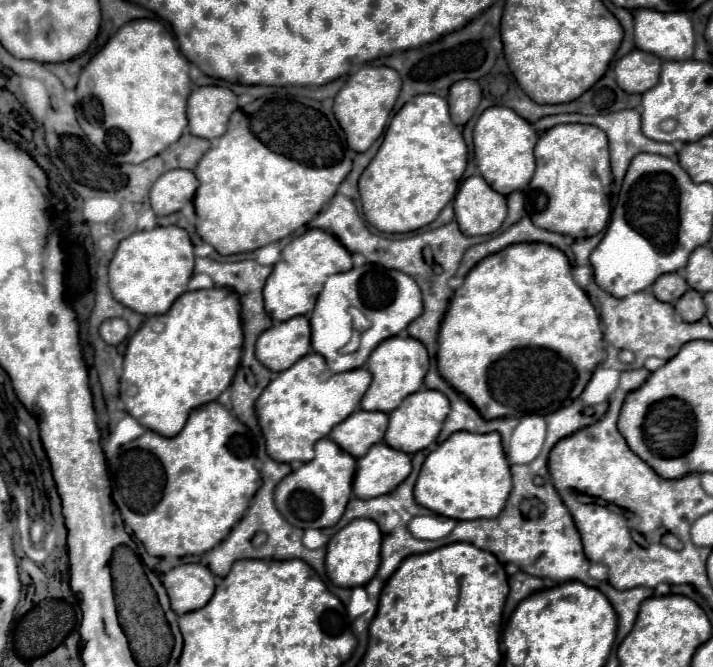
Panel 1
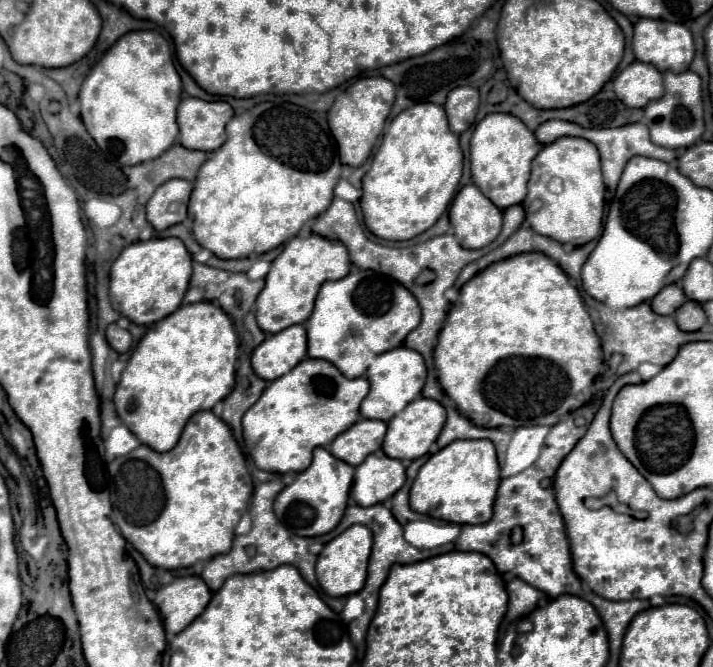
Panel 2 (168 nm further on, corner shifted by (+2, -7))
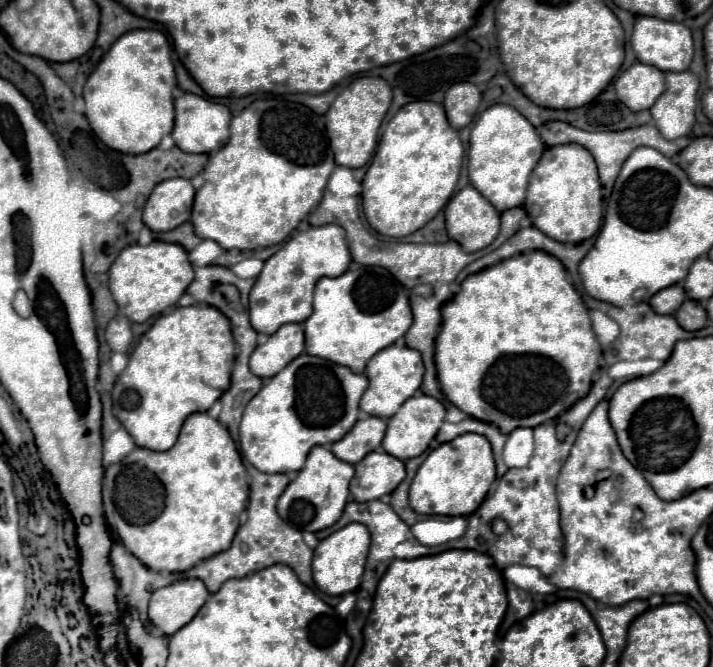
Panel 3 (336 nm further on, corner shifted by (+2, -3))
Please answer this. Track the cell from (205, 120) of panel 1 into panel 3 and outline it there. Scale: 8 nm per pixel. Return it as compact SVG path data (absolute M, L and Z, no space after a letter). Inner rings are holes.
M182 93L180 97L174 99L174 107L176 107L176 125L174 125L172 137L182 151L186 151L186 153L210 153L210 151L216 151L222 145L226 145L226 141L230 137L228 125L232 119L232 113L226 105L208 101L204 97L194 95L194 93Z

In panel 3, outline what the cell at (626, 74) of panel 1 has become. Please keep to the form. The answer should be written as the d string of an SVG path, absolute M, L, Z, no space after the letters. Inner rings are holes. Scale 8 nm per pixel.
M636 61L624 73L620 73L620 77L614 81L614 89L618 99L632 111L650 109L666 89L664 73L654 69L654 65Z

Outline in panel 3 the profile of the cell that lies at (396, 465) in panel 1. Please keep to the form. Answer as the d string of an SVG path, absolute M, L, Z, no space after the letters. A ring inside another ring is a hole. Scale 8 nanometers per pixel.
M386 451L368 453L358 465L350 481L350 495L354 501L374 501L392 493L406 477L404 463Z

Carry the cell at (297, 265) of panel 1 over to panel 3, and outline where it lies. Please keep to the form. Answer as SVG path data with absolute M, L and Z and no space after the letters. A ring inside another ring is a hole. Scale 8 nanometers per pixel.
M324 225L324 227L312 227L306 233L296 233L292 235L282 249L278 249L266 263L262 273L258 275L252 291L250 291L250 323L254 325L254 329L258 333L266 333L272 335L276 333L282 325L286 323L302 323L306 321L306 317L310 317L312 313L312 291L318 279L322 277L340 277L348 265L350 265L352 257L348 251L348 243L346 243L346 233L340 225Z

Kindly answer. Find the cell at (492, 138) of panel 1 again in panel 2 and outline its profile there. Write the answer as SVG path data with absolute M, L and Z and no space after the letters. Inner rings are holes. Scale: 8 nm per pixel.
M490 113L474 129L470 141L470 163L474 185L494 203L498 209L518 205L526 197L526 183L530 179L530 163L540 153L542 145L518 117L510 113Z

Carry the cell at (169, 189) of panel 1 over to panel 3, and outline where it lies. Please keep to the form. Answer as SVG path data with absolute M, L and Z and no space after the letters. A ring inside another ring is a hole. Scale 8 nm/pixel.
M166 179L150 193L142 221L152 231L170 231L190 219L194 187L188 179Z

